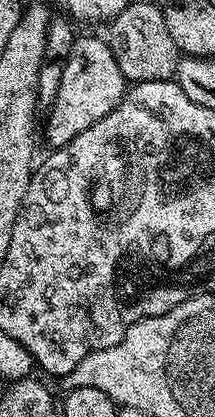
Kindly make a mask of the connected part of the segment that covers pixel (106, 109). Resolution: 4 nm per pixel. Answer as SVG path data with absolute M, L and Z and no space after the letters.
M79 34L74 40L70 55L62 63L60 89L56 89L54 103L48 108L44 119L46 139L51 148L57 149L68 145L88 129L88 125L96 125L100 117L108 117L116 105L125 97L128 84L124 73L120 73L120 65L116 65L116 57L112 57L112 49L105 38L97 39L94 35Z

